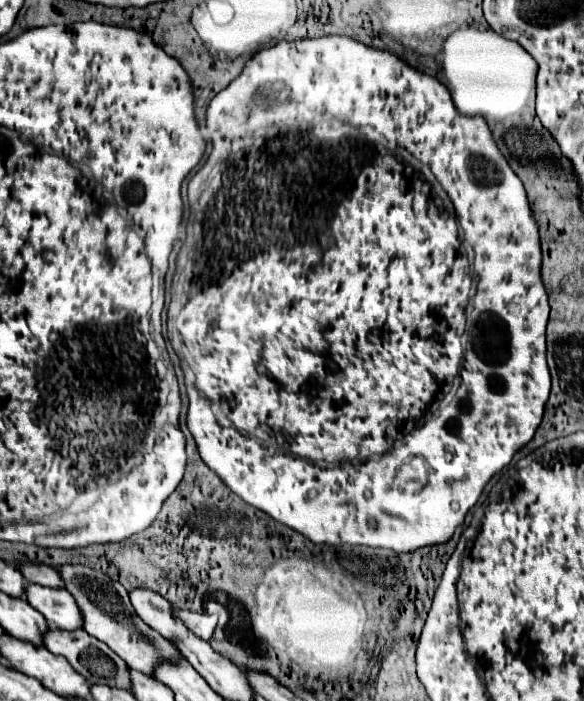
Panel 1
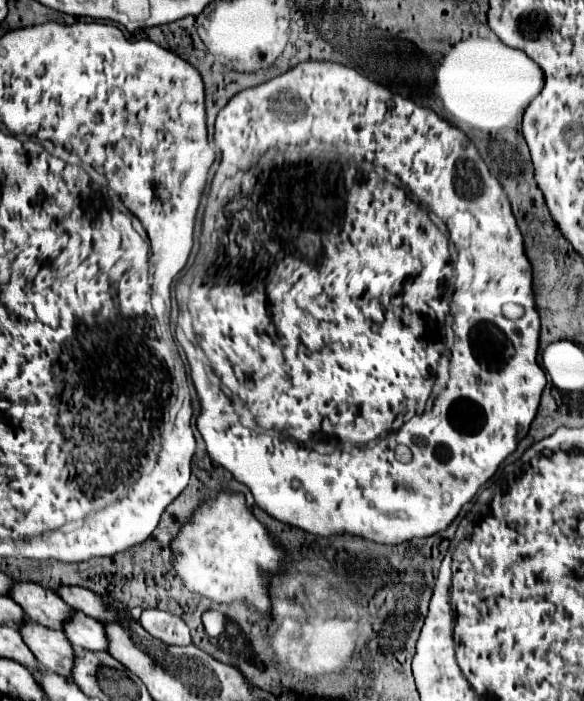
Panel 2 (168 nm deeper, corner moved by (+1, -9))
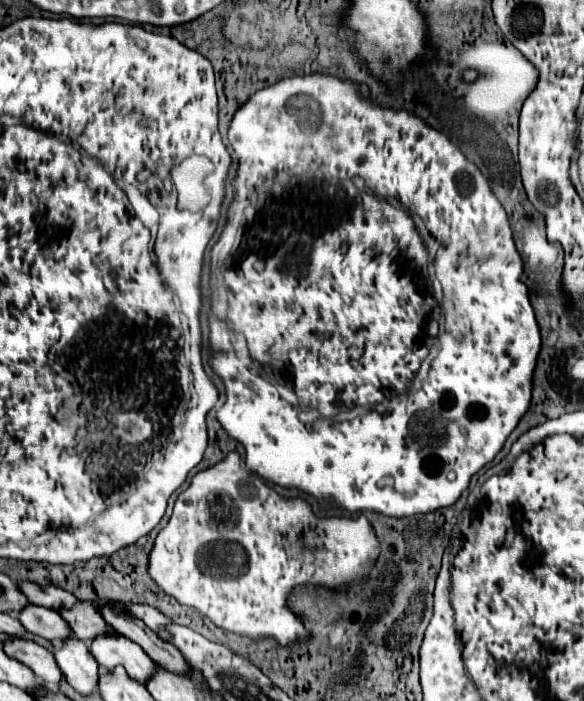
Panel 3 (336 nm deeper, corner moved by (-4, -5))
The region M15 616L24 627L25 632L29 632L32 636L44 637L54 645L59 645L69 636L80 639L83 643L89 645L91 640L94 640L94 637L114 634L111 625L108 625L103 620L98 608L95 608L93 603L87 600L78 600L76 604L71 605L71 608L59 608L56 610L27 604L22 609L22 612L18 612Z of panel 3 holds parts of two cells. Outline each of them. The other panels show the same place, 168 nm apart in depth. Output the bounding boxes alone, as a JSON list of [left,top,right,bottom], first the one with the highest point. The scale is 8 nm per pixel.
[[56,600,114,645],[15,604,72,645]]

